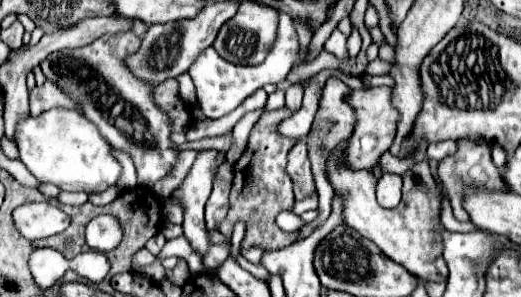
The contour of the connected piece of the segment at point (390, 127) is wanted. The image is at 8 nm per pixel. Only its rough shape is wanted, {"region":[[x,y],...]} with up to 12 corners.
{"region":[[391,87],[347,97],[357,125],[345,159],[373,169],[389,151],[399,113]]}

